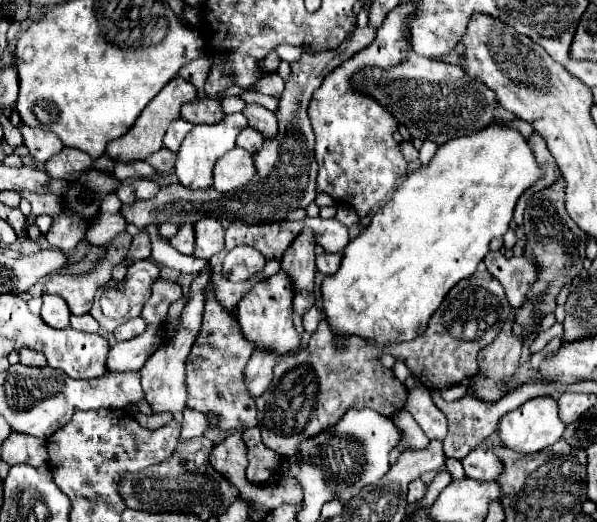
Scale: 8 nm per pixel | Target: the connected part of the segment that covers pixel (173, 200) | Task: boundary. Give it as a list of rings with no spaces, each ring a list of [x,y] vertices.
[[[371,25],[355,27],[353,33],[337,49],[321,51],[321,53],[305,53],[301,55],[299,61],[289,63],[291,73],[285,79],[285,91],[279,99],[279,107],[275,113],[279,121],[277,137],[265,139],[261,149],[253,155],[255,177],[249,183],[227,193],[219,193],[213,187],[191,191],[183,187],[181,183],[165,185],[149,201],[135,201],[135,205],[131,207],[123,205],[123,215],[127,223],[133,223],[135,227],[143,229],[149,225],[163,225],[167,221],[185,225],[185,223],[197,223],[205,217],[213,217],[213,219],[225,221],[227,225],[233,217],[261,217],[261,213],[277,213],[277,217],[287,217],[287,213],[293,209],[305,209],[317,197],[317,191],[315,191],[317,161],[313,157],[315,137],[313,137],[311,123],[307,117],[307,105],[311,101],[313,91],[319,89],[321,81],[333,69],[337,69],[345,59],[351,59],[355,53],[369,47],[375,39],[375,33],[377,29]]]

